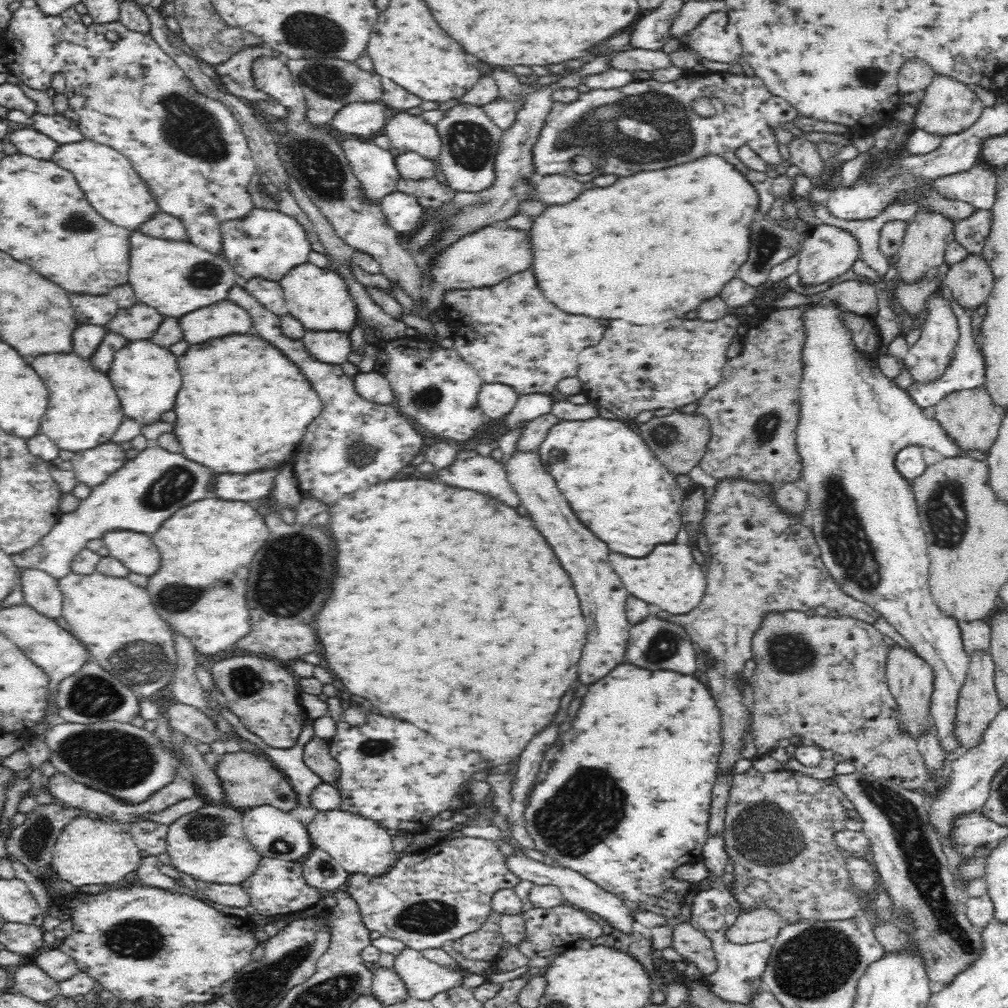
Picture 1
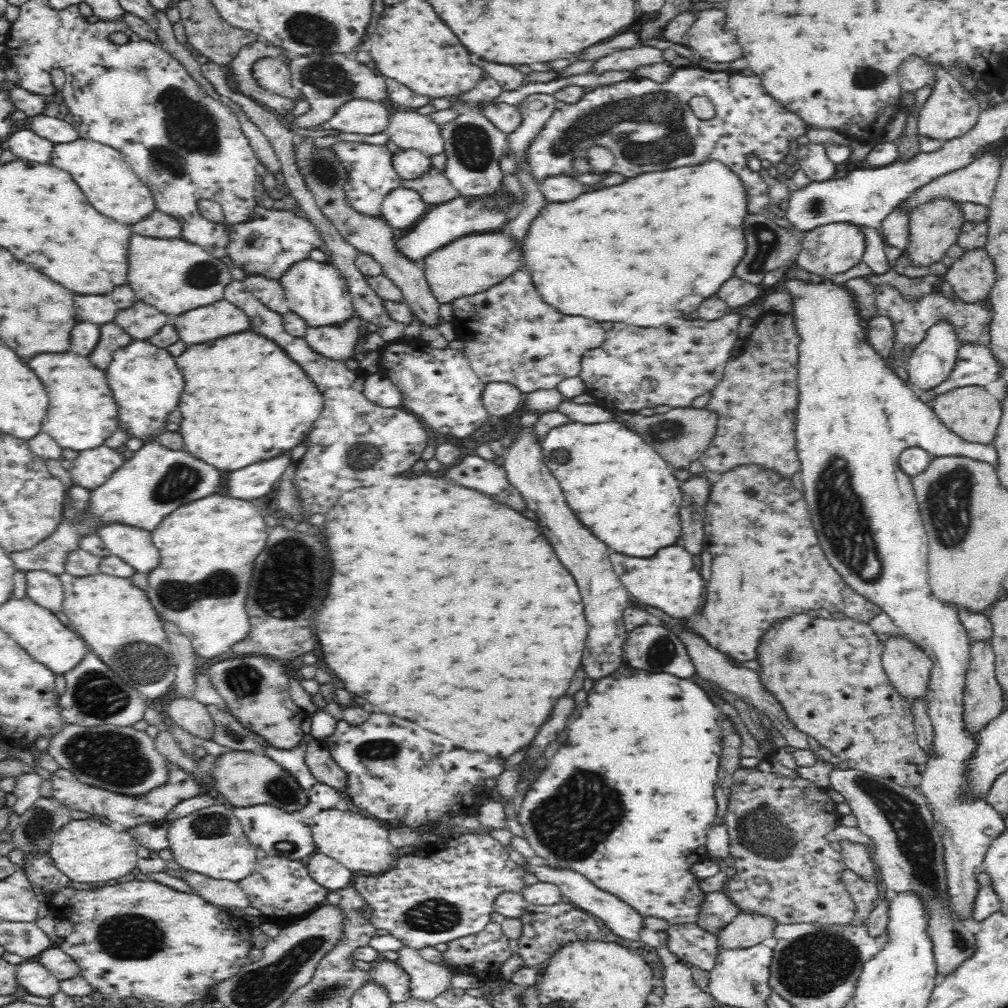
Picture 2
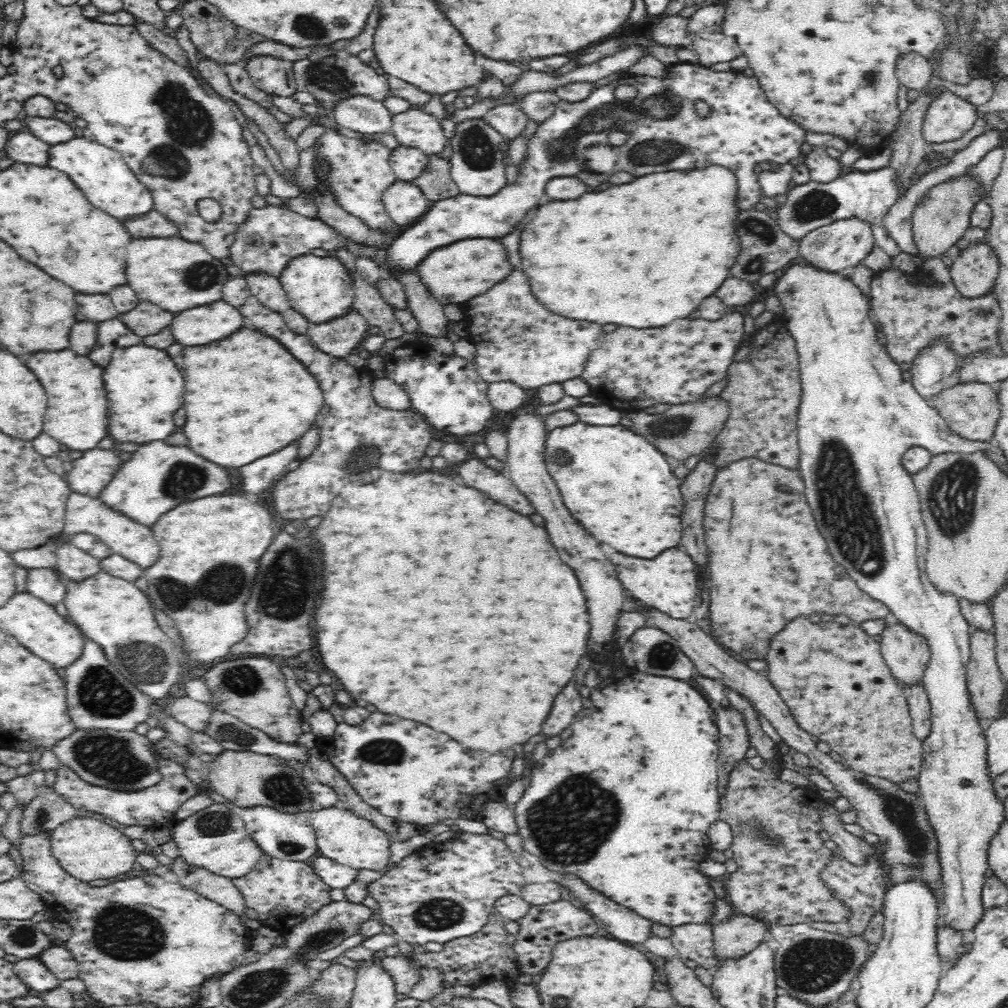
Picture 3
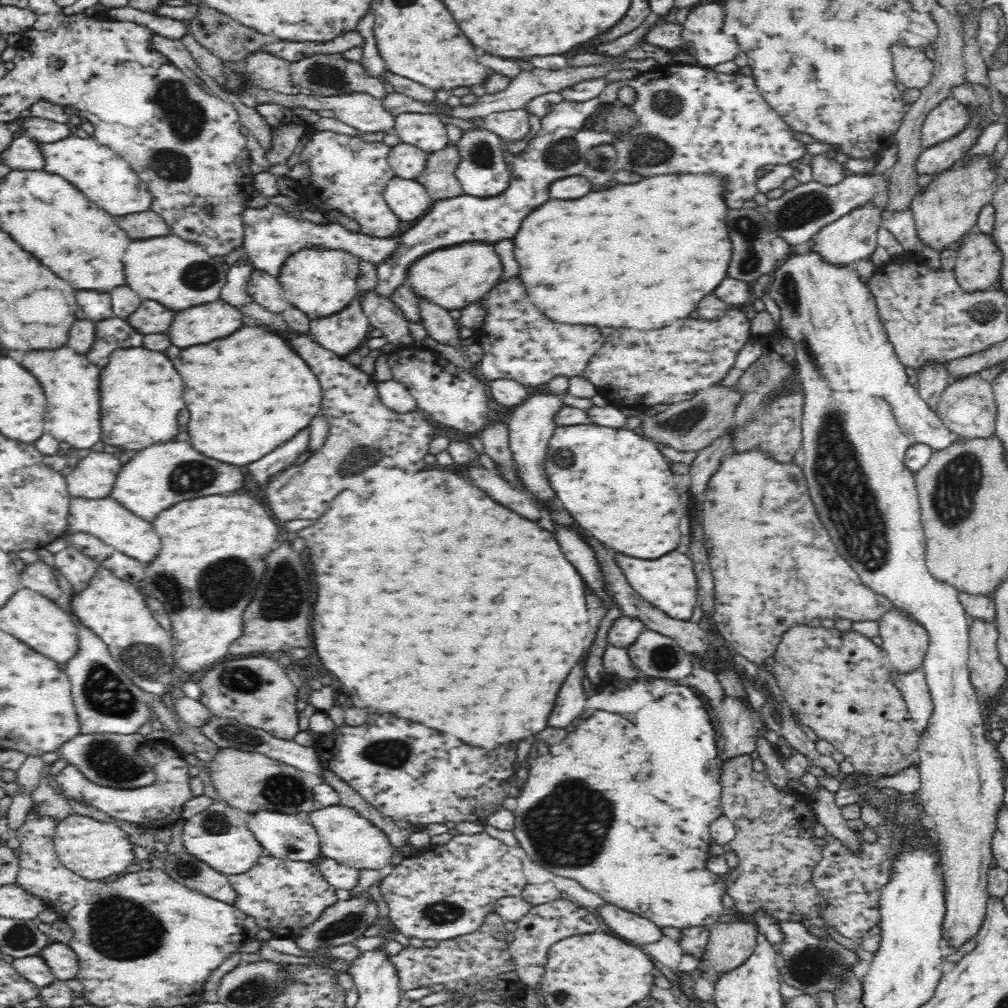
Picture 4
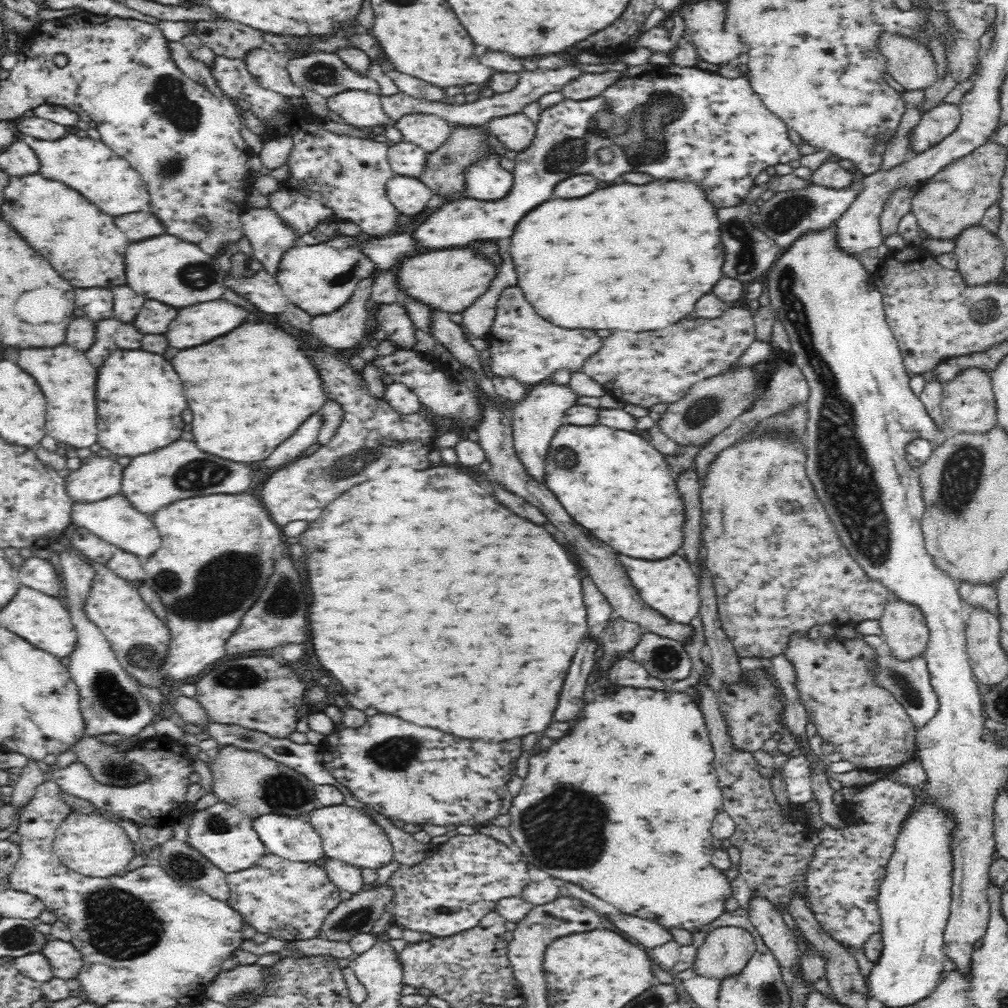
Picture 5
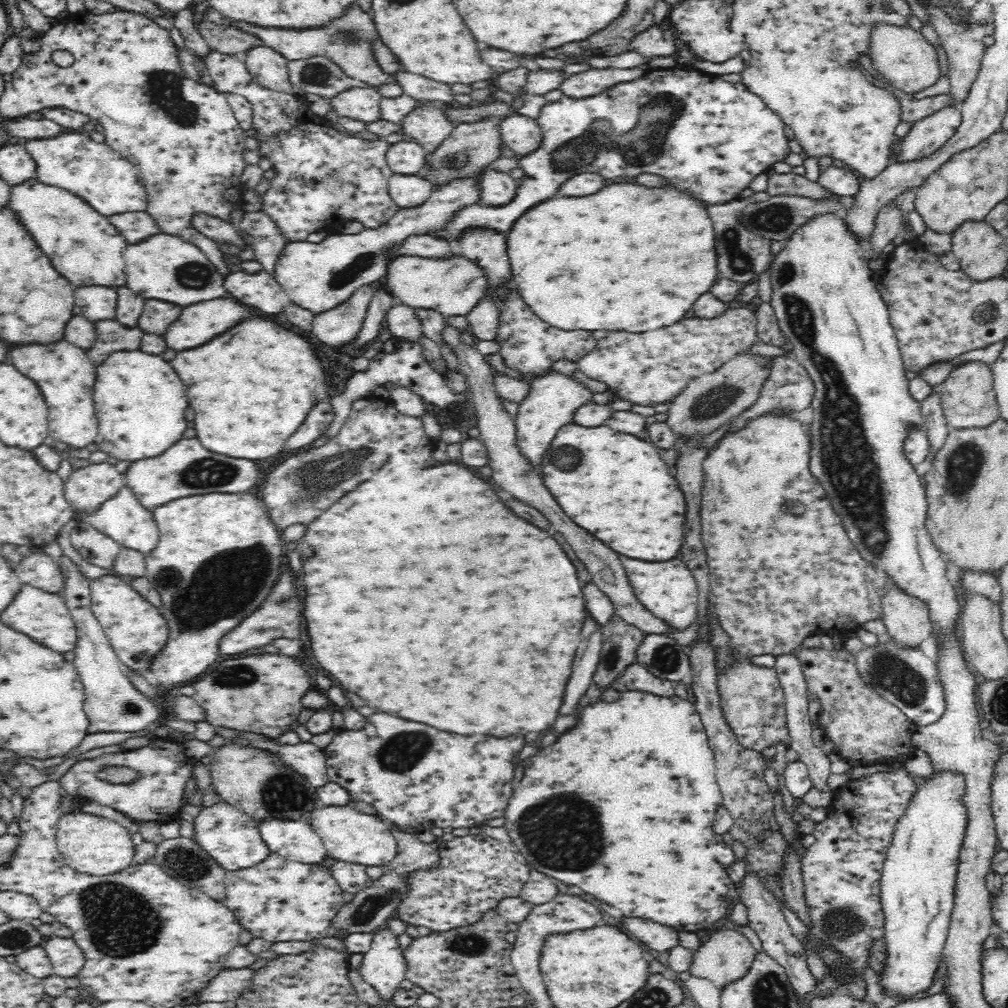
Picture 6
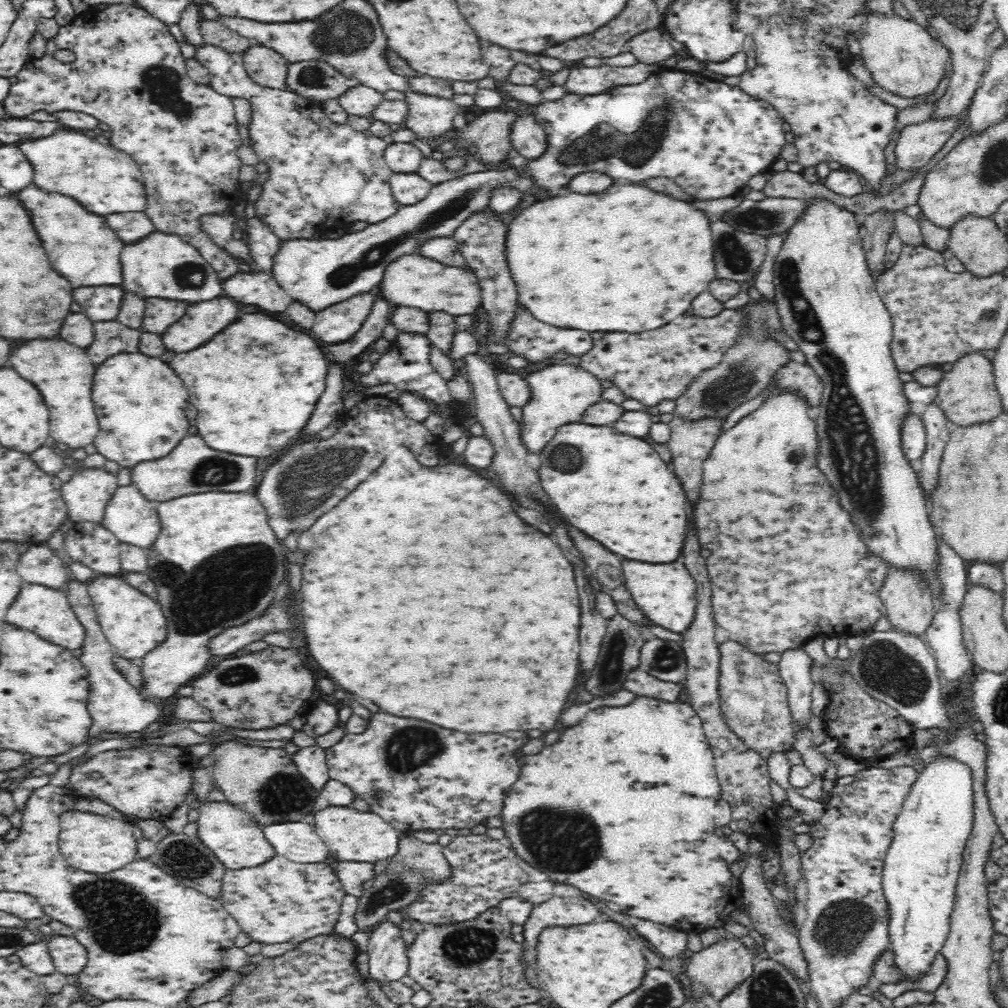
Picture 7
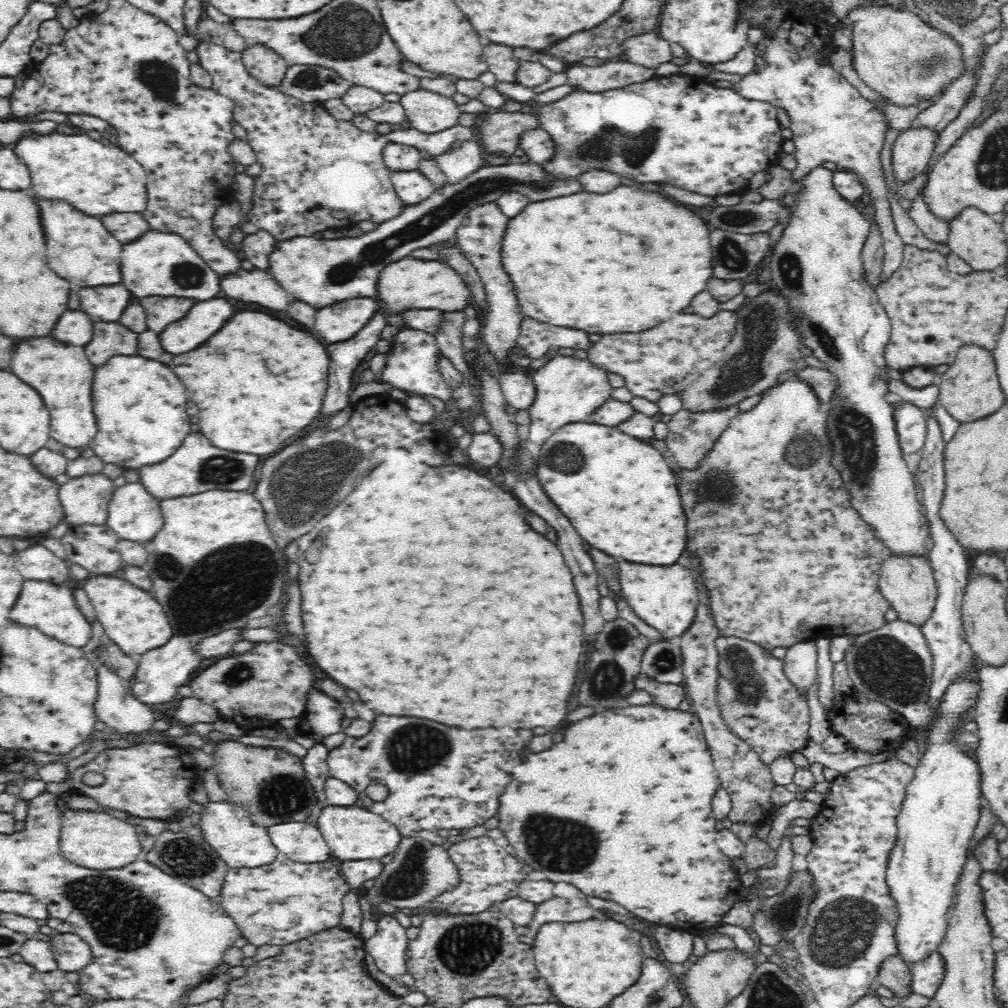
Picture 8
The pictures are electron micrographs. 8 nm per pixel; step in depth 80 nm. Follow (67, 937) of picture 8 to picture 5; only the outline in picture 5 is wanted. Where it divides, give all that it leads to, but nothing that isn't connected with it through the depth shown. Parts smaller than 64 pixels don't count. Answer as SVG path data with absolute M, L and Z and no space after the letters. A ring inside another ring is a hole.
M50 939L41 950L55 977L76 978L83 966L81 955L71 942Z

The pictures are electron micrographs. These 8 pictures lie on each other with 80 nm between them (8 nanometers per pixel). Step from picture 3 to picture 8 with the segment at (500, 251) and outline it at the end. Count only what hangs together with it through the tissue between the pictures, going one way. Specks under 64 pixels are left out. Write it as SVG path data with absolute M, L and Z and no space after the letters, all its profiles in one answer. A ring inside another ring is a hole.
M404 257L391 262L380 272L377 286L377 298L386 310L398 314L403 310L416 309L439 310L440 312L463 312L474 302L474 293L462 275L456 270L436 260Z

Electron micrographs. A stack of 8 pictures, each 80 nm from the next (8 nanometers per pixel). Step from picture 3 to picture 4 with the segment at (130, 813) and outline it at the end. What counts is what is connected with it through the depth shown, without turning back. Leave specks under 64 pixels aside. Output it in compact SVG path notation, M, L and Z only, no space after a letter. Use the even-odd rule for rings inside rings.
M147 743L138 751L144 755L147 765L156 773L156 782L148 787L138 788L138 790L100 787L84 778L83 774L71 764L66 765L63 770L54 775L54 779L62 796L76 800L80 804L84 802L84 804L112 816L114 820L124 820L124 822L132 822L132 824L140 824L156 830L160 827L170 826L181 818L183 804L193 797L190 778L188 778L190 766L185 759L179 757L175 750L166 746L162 752Z

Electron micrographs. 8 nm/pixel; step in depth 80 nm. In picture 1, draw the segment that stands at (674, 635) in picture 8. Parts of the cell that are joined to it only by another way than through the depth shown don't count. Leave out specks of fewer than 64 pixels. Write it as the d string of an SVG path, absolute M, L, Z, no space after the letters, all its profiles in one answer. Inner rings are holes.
M658 544L644 558L626 558L620 554L610 554L610 566L614 566L620 580L626 584L628 592L656 604L673 615L686 614L696 608L706 594L706 576L700 564L694 562L692 550L686 544Z

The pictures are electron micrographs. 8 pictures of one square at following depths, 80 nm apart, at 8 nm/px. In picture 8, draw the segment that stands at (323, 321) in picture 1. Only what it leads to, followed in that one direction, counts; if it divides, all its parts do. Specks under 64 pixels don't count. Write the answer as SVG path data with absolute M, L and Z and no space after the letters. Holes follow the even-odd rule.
M493 161L493 163L480 167L476 172L461 178L459 181L447 182L442 188L434 189L434 192L428 198L425 198L416 206L405 205L395 218L378 223L374 230L364 232L364 234L360 234L360 236L355 238L352 236L352 238L324 239L320 236L312 236L279 241L277 244L278 250L274 250L274 258L270 258L270 272L276 274L274 278L278 280L278 284L282 282L282 288L292 298L296 298L300 302L306 302L306 304L310 304L316 310L349 298L377 298L378 278L380 278L380 272L384 270L385 266L401 258L408 257L409 254L412 254L418 248L426 248L451 240L470 210L476 208L476 206L482 206L482 204L495 202L495 198L498 198L498 195L506 191L516 191L530 198L530 200L534 200L534 202L540 202L540 200L558 198L562 194L580 192L580 188L578 188L576 180L572 180L572 178L566 178L566 180L549 178L536 163L513 163L508 161L494 163Z

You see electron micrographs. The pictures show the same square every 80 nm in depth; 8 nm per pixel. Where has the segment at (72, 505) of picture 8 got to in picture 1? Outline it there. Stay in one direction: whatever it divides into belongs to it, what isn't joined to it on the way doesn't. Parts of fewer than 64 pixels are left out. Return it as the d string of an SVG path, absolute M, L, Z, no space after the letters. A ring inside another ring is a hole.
M106 442L94 449L75 453L70 464L79 483L94 488L120 470L127 461L126 452L120 446L120 443Z

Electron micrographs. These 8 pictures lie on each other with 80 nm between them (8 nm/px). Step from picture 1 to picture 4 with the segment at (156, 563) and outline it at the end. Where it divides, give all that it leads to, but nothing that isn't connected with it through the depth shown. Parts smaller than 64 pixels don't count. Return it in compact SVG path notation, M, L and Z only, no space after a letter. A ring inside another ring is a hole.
M71 496L66 530L61 537L50 542L45 549L52 554L58 554L60 550L68 546L68 536L78 532L87 532L98 537L105 544L112 546L115 552L133 558L143 565L150 564L160 553L161 542L154 532L152 523L144 522L141 518L134 516L109 496L102 499Z

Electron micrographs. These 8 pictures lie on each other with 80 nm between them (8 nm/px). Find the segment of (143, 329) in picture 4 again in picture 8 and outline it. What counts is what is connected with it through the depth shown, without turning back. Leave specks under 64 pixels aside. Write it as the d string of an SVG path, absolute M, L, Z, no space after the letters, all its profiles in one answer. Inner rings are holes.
M142 298L146 308L146 328L152 332L164 332L164 328L186 316L192 302L184 298Z

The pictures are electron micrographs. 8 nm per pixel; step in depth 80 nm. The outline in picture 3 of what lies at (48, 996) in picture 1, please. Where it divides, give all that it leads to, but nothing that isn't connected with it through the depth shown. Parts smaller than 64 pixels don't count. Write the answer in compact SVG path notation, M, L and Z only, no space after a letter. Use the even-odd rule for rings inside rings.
M38 958L20 959L14 963L14 973L27 988L36 995L49 993L61 986L61 980L56 978Z

